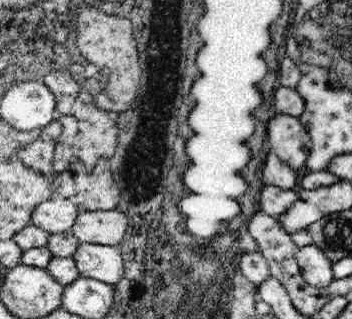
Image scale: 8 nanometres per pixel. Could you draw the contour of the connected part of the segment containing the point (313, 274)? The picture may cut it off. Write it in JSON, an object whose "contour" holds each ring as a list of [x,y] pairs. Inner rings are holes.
{"contour":[[[312,244],[298,249],[295,255],[305,281],[313,287],[327,287],[333,280],[333,262],[325,253]]]}

